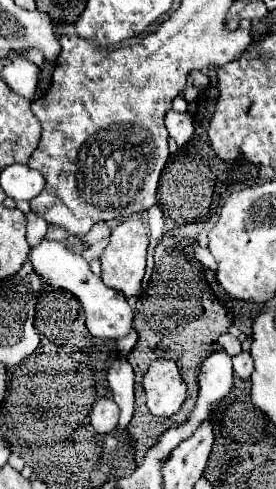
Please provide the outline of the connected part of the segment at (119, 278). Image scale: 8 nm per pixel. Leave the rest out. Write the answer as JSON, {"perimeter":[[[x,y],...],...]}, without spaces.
{"perimeter":[[[124,219],[112,229],[112,237],[108,247],[104,249],[102,263],[102,281],[112,289],[122,291],[126,297],[132,297],[142,283],[146,269],[146,249],[148,249],[148,229],[140,219]]]}

